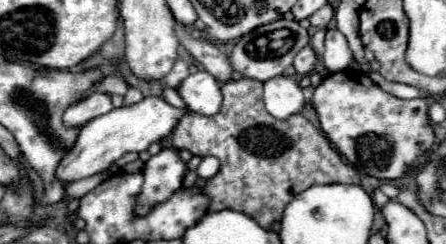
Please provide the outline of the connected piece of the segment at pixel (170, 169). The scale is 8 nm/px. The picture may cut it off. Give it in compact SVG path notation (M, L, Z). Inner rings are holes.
M162 149L152 155L144 167L144 185L140 191L136 213L148 213L156 203L166 201L176 189L182 187L182 179L186 175L186 163L178 155L176 149Z

